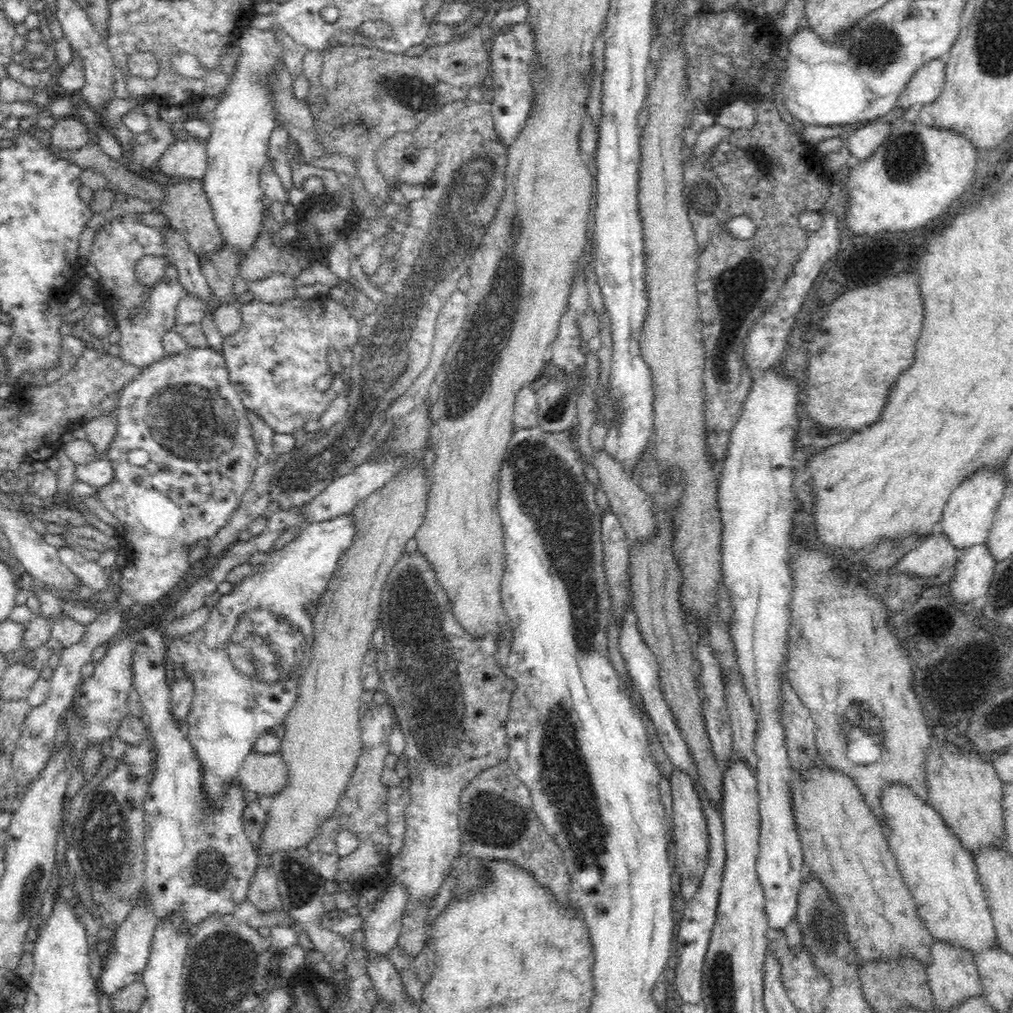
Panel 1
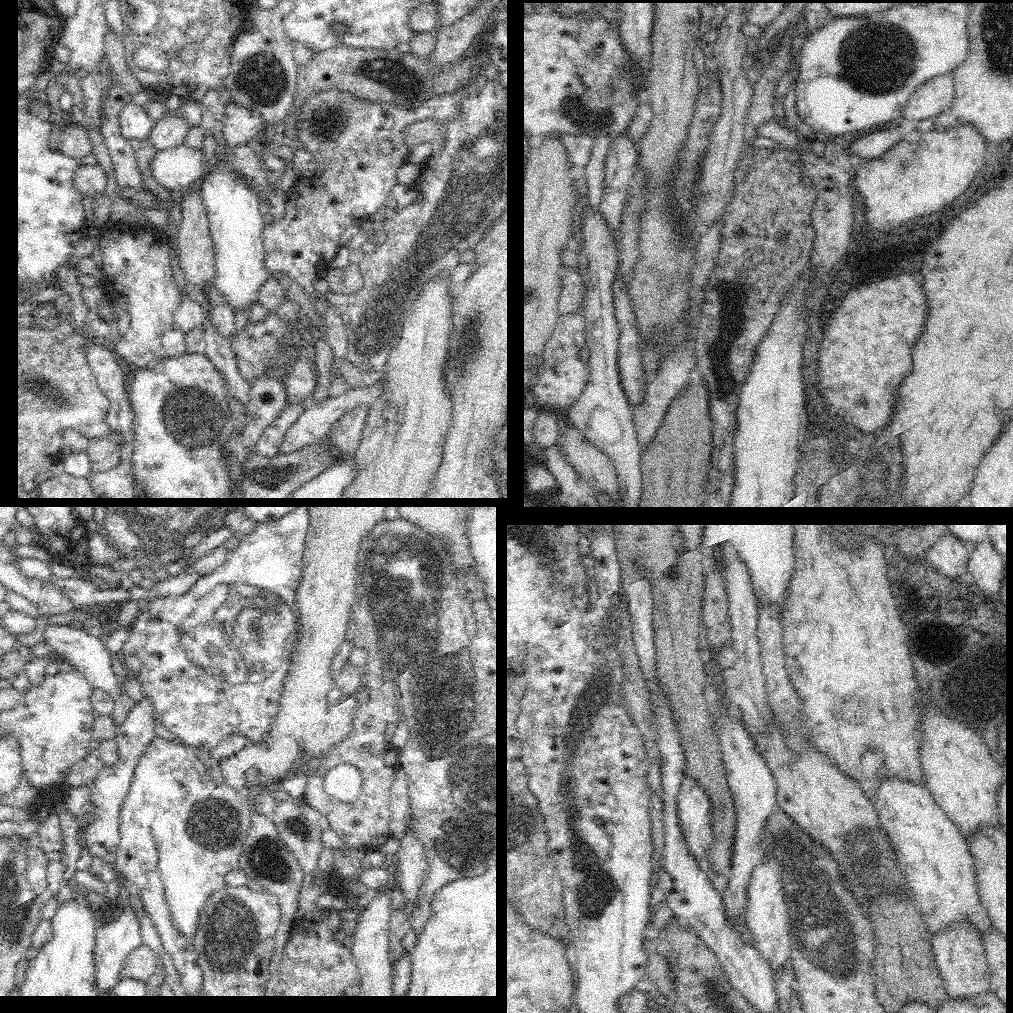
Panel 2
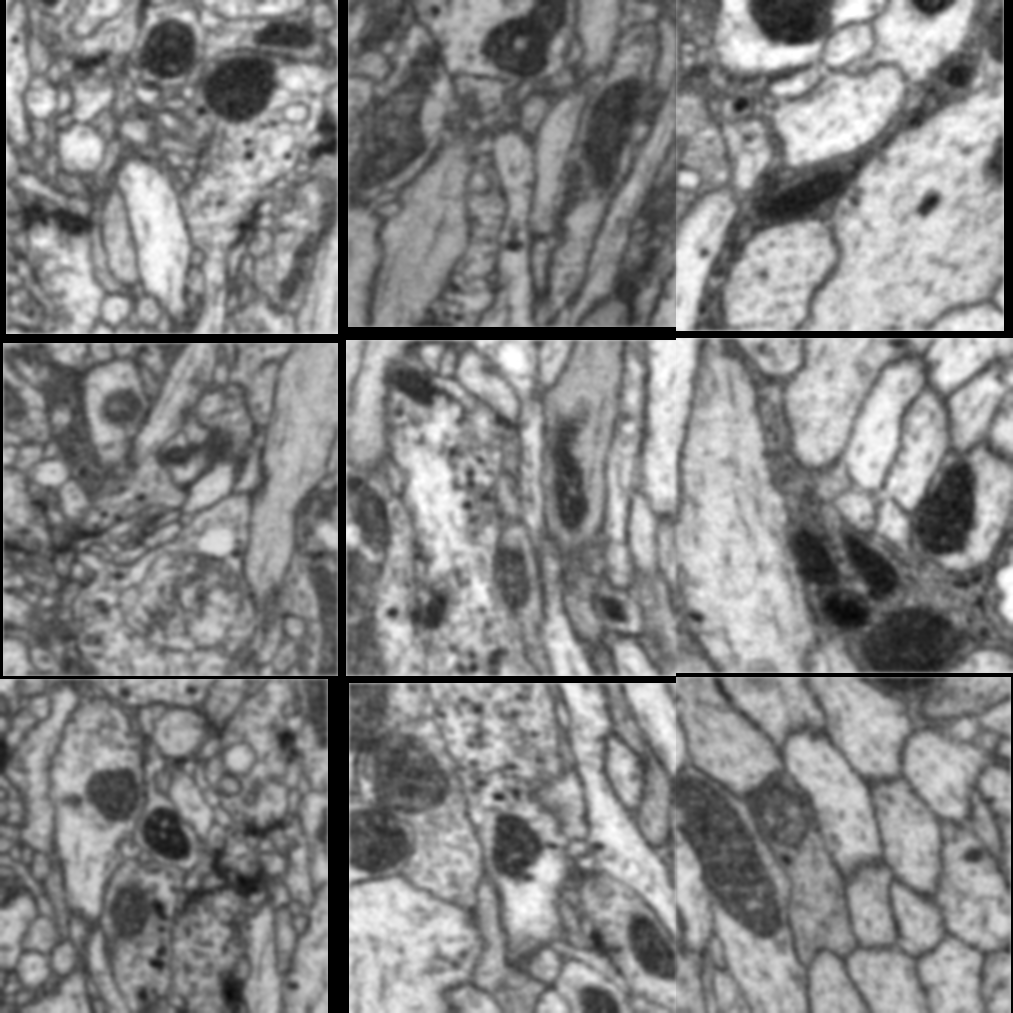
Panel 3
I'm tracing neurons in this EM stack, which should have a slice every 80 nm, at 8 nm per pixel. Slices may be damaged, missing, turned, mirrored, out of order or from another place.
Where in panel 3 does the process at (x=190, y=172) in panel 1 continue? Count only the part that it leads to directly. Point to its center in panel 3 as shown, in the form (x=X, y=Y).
(x=80, y=150)

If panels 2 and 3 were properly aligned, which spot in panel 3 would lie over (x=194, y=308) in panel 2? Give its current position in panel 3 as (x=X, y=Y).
(x=123, y=294)

